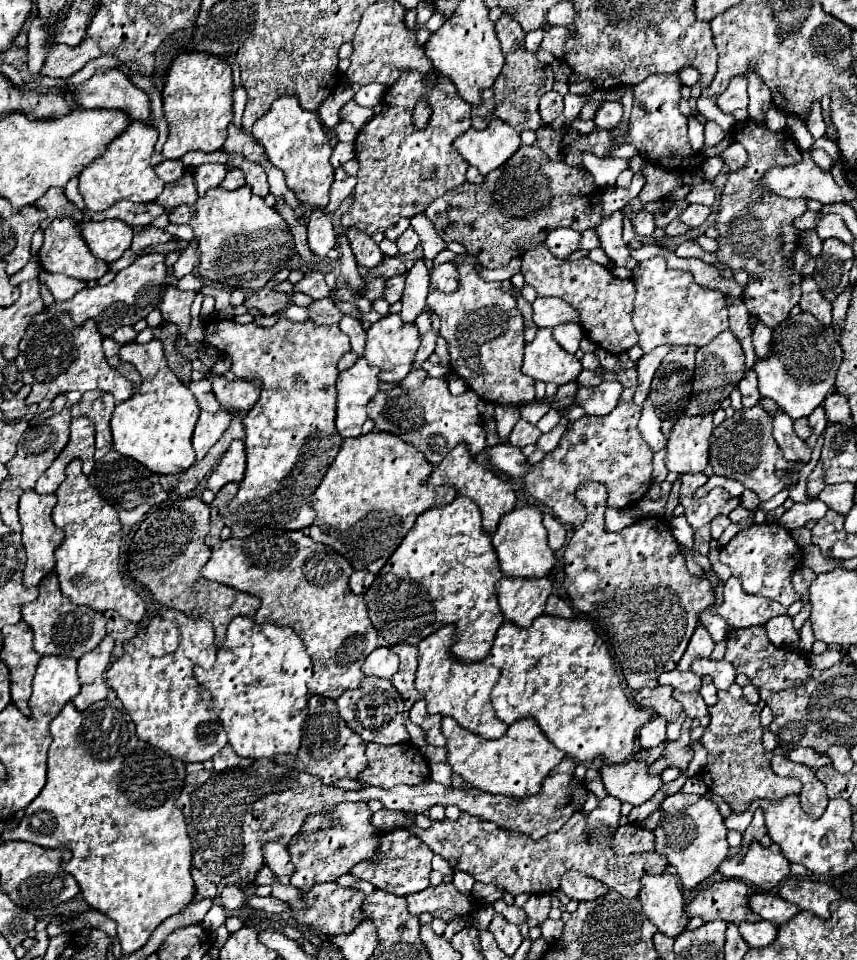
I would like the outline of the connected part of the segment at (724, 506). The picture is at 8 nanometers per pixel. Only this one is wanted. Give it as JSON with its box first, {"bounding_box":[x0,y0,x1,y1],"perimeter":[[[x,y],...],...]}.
{"bounding_box":[680,474,740,556],"perimeter":[[[684,474],[680,490],[680,504],[684,506],[684,516],[694,530],[694,550],[704,556],[708,554],[712,518],[716,518],[718,514],[730,514],[740,504],[740,498],[730,496],[720,486],[712,488],[702,498],[696,498],[696,490],[706,482],[706,474]]]}

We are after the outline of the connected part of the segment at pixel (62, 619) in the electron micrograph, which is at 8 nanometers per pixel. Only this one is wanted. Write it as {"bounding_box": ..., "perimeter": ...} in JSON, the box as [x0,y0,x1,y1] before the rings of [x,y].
{"bounding_box":[22,572,106,658],"perimeter":[[[50,572],[40,582],[40,596],[34,604],[26,604],[22,608],[22,620],[34,632],[34,650],[42,656],[68,656],[68,658],[82,658],[86,652],[92,652],[100,640],[106,636],[106,618],[102,612],[92,610],[88,606],[72,604],[58,586],[58,576]]]}

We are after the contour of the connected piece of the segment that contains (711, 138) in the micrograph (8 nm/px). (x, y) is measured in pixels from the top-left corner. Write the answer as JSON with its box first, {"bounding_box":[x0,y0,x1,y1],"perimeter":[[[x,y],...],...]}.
{"bounding_box":[704,122,728,146],"perimeter":[[[708,122],[706,126],[704,126],[706,130],[704,130],[704,136],[706,136],[706,146],[718,146],[728,134],[716,124],[716,122]]]}

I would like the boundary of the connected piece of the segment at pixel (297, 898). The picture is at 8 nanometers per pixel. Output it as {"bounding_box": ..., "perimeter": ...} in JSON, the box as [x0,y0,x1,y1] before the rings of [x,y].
{"bounding_box":[272,884,306,910],"perimeter":[[[272,884],[272,896],[278,900],[284,900],[290,904],[292,910],[300,910],[306,908],[306,904],[302,902],[302,892],[298,892],[294,886],[282,886],[282,884]]]}

